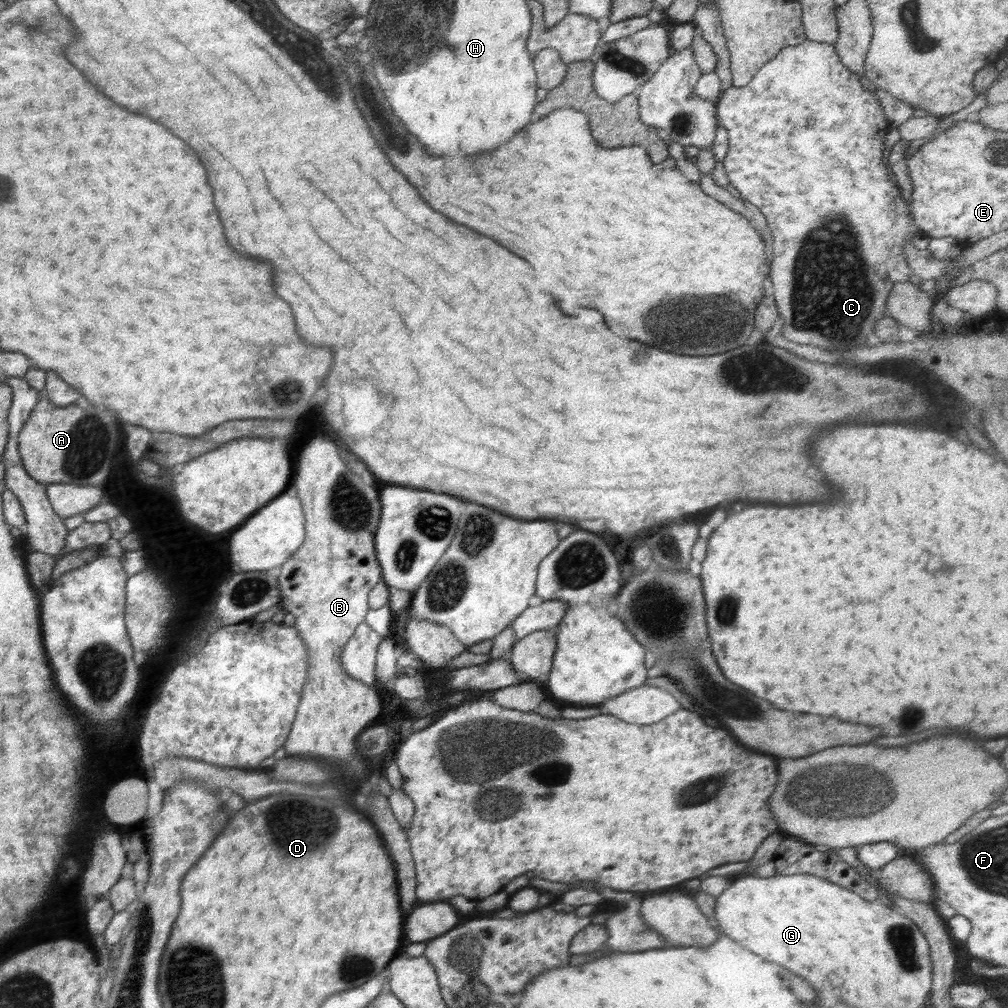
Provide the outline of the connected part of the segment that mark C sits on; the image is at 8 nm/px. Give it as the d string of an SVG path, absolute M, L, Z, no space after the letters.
M805 40L798 46L786 46L776 56L774 61L763 64L752 80L742 88L732 87L721 93L715 102L715 117L718 126L723 126L728 132L728 146L723 167L726 171L729 184L738 189L743 199L749 204L758 207L767 220L770 236L773 238L773 259L771 260L771 295L777 304L784 324L782 336L789 344L810 344L821 350L849 351L866 344L866 336L873 333L875 322L888 316L886 299L892 292L894 283L908 281L911 268L905 257L905 246L912 245L916 236L922 234L915 225L911 205L908 205L896 185L896 179L890 175L890 167L882 164L885 150L884 136L888 134L890 125L878 98L872 91L863 88L858 74L846 69L830 43L820 43Z

